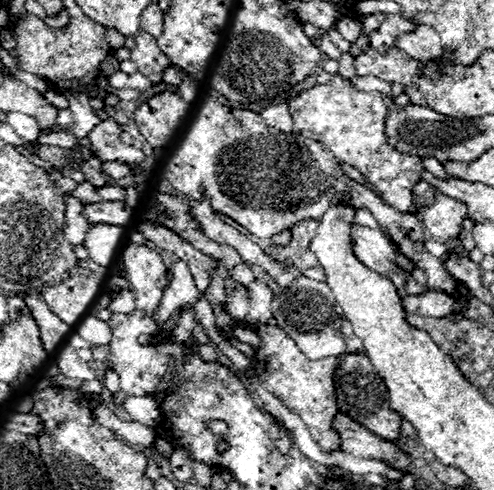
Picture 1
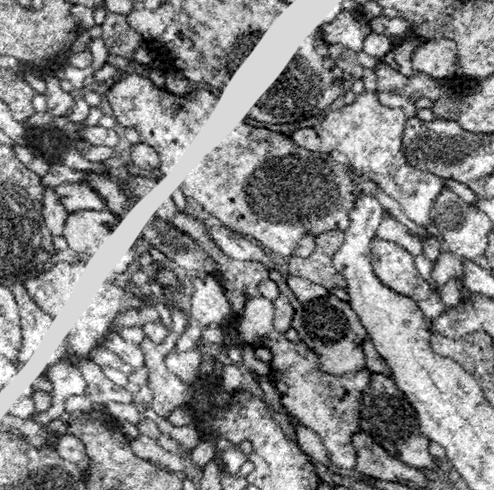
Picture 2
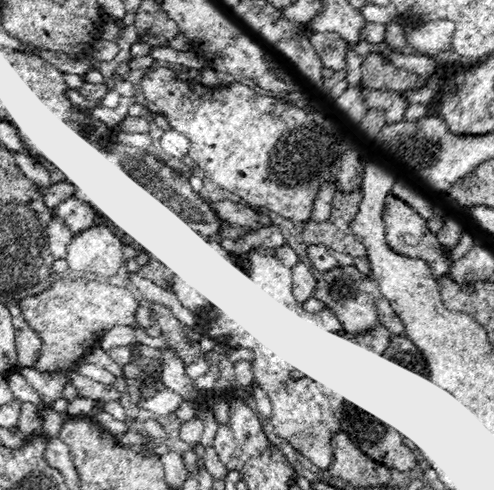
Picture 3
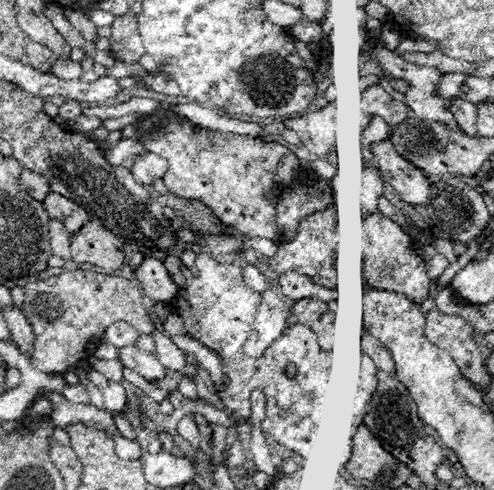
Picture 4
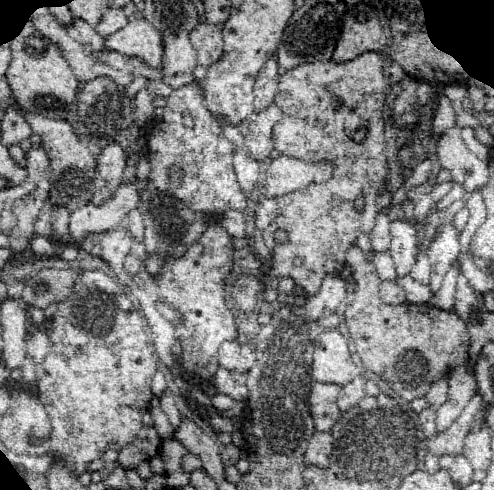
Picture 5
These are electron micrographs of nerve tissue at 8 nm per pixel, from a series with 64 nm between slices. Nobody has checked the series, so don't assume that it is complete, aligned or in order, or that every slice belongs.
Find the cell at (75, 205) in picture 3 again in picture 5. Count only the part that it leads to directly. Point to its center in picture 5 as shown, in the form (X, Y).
(323, 396)

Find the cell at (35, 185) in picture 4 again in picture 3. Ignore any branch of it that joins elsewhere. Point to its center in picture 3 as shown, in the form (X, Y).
(59, 192)

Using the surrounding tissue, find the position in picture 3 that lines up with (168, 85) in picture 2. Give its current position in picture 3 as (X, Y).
(200, 75)

